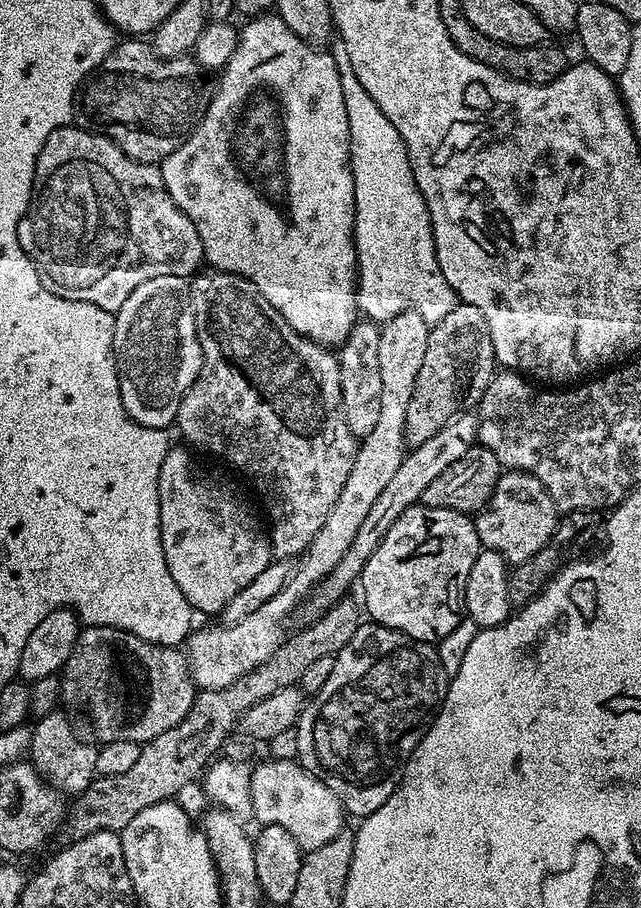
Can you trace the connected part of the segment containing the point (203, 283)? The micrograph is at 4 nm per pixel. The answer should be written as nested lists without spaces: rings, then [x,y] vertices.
[[[207,271],[193,275],[190,280],[194,322],[196,323],[198,342],[202,346],[204,361],[198,378],[192,383],[190,390],[178,406],[175,427],[180,428],[180,436],[185,440],[181,441],[189,449],[195,450],[197,453],[199,453],[198,451],[209,452],[210,455],[225,460],[230,467],[237,468],[256,487],[258,495],[264,496],[264,508],[268,511],[269,521],[267,520],[267,523],[270,525],[273,557],[278,560],[288,560],[296,555],[299,557],[308,551],[310,542],[318,534],[318,530],[322,530],[326,518],[330,518],[330,510],[334,510],[334,502],[338,502],[338,494],[342,494],[342,490],[346,486],[346,478],[350,478],[350,469],[354,467],[358,438],[352,433],[350,426],[346,426],[346,418],[342,410],[340,361],[335,351],[329,350],[325,345],[315,344],[313,340],[308,340],[297,334],[290,326],[290,322],[286,322],[286,318],[282,318],[282,314],[278,314],[278,310],[274,310],[274,306],[270,306],[270,302],[266,302],[266,298],[262,298],[260,291],[245,276],[237,276],[234,272]]]

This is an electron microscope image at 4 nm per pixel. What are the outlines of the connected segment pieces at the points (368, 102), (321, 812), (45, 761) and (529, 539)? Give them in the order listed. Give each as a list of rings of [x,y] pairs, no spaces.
[[[336,42],[331,45],[330,51],[338,66],[342,98],[346,102],[346,118],[350,128],[350,162],[356,199],[356,221],[352,239],[356,242],[357,309],[373,322],[387,322],[398,314],[414,310],[428,325],[434,325],[445,318],[450,310],[454,310],[458,297],[438,266],[432,219],[414,182],[408,151],[398,130],[394,130],[394,122],[390,122],[390,118],[386,118],[386,114],[378,110],[378,102],[374,102],[374,98],[370,98],[370,94],[362,90],[362,82],[358,82],[358,74],[354,74],[354,66],[350,66],[350,54],[346,54],[346,46]]]
[[[295,759],[268,760],[265,764],[255,765],[252,768],[252,806],[251,815],[260,819],[261,825],[277,824],[284,830],[294,834],[294,842],[298,842],[301,853],[318,850],[318,846],[326,846],[330,838],[334,838],[345,827],[346,813],[340,804],[340,799],[330,790],[330,786],[323,784],[319,778],[312,776]]]
[[[57,710],[39,717],[35,721],[36,725],[31,725],[30,739],[28,742],[27,755],[30,757],[30,762],[36,768],[36,772],[42,777],[46,783],[51,784],[60,792],[63,792],[65,797],[75,798],[80,793],[85,792],[88,787],[96,781],[96,767],[98,766],[98,748],[95,743],[83,744],[76,737],[76,732],[72,729],[72,724],[68,721],[68,716],[63,710]]]
[[[505,471],[496,483],[494,494],[482,511],[475,513],[478,538],[484,548],[502,554],[509,565],[515,566],[534,558],[551,541],[558,523],[558,509],[546,486],[529,472]]]

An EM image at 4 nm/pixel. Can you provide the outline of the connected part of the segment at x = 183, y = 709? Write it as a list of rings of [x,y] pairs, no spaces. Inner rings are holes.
[[[88,626],[80,633],[80,642],[70,659],[64,663],[62,671],[59,673],[60,678],[60,698],[66,705],[73,704],[74,707],[84,707],[88,711],[88,720],[92,723],[92,732],[97,736],[95,739],[101,745],[110,742],[134,742],[138,745],[145,745],[148,741],[158,738],[158,734],[166,734],[166,730],[170,730],[174,726],[178,726],[178,722],[182,722],[182,718],[186,718],[186,714],[190,714],[190,706],[196,701],[197,686],[195,680],[192,679],[192,672],[188,668],[188,657],[179,647],[167,648],[161,644],[151,644],[142,638],[138,638],[129,632],[123,632],[117,628],[97,628]]]

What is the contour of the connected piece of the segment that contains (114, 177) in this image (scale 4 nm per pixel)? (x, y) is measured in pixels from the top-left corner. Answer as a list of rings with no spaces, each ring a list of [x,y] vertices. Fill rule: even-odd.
[[[76,127],[59,128],[54,130],[54,134],[50,134],[50,138],[46,138],[46,142],[38,154],[36,173],[32,183],[32,201],[28,204],[28,213],[18,222],[18,242],[30,258],[42,286],[46,286],[46,290],[50,290],[50,294],[54,294],[58,298],[76,300],[80,304],[93,304],[115,314],[122,306],[122,302],[126,302],[126,298],[130,298],[130,294],[134,294],[134,290],[138,290],[138,286],[142,286],[142,282],[150,282],[150,278],[191,277],[201,267],[199,264],[202,264],[204,260],[204,247],[202,238],[198,238],[198,230],[194,226],[194,222],[190,222],[190,218],[174,202],[174,198],[170,198],[157,165],[139,164],[137,160],[131,160],[109,136],[96,130],[89,130],[87,127],[84,127],[85,129]]]

